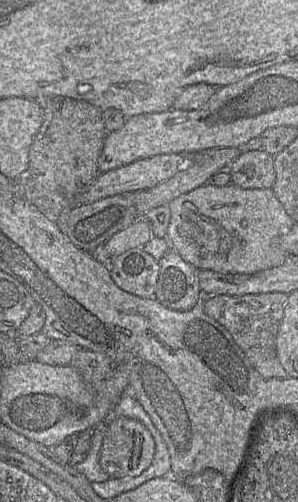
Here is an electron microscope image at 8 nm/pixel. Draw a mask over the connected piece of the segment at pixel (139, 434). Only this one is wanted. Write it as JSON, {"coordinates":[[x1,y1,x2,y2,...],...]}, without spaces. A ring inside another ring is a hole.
{"coordinates":[[120,416,111,420,105,430,98,455,98,464,108,480,130,478,141,474,149,465,154,452,154,440,139,421]]}

